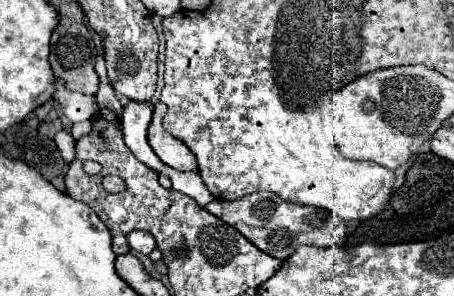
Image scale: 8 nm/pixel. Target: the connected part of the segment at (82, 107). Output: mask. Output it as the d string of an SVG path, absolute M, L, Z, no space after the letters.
M54 78L54 94L52 100L60 104L62 114L70 120L70 122L82 122L82 120L90 120L98 110L94 110L94 98L78 94L78 92L68 92L64 82L60 82L58 78Z

